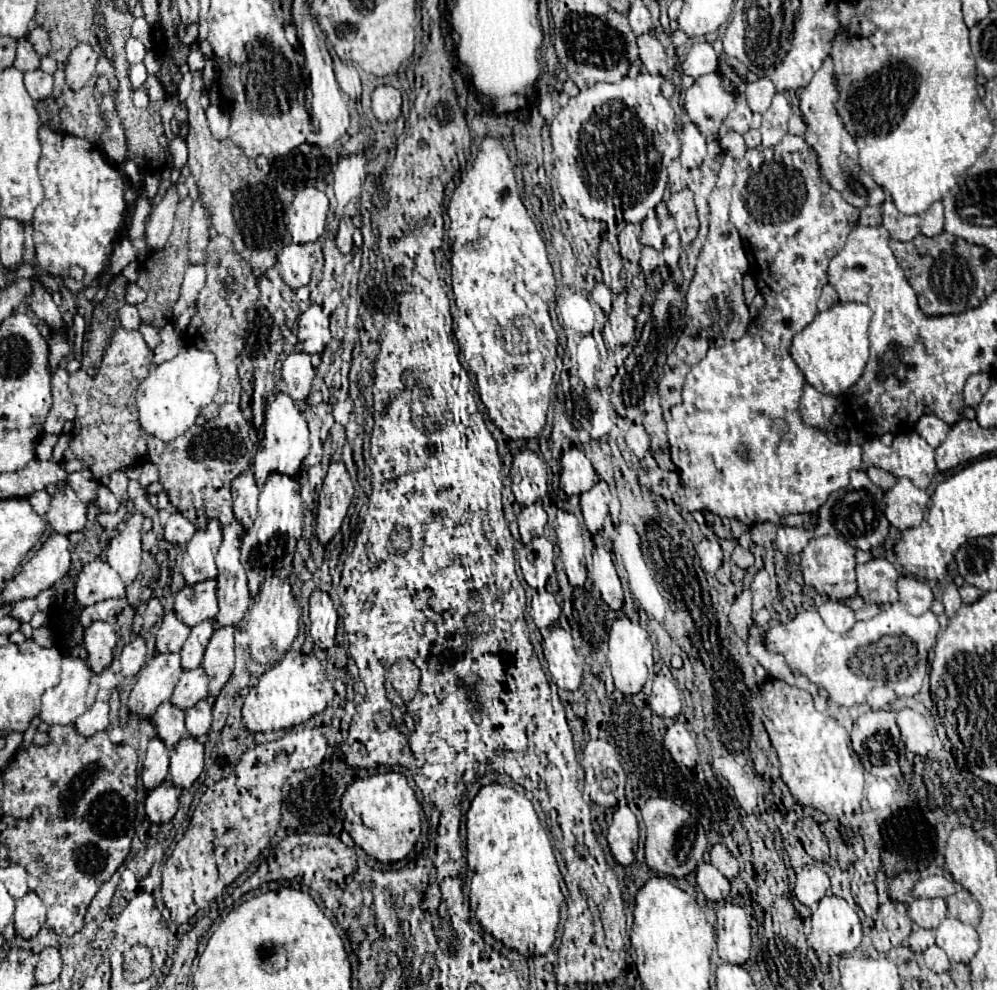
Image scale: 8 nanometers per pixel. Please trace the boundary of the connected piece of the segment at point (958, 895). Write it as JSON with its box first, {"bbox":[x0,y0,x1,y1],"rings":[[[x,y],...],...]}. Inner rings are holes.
{"bbox":[945,886,981,926],"rings":[[[959,886],[953,896],[947,896],[945,898],[945,902],[947,902],[947,910],[949,910],[951,916],[955,916],[961,922],[967,922],[971,926],[977,926],[979,924],[981,910],[979,910],[977,902],[973,900],[973,896],[965,888]]]}

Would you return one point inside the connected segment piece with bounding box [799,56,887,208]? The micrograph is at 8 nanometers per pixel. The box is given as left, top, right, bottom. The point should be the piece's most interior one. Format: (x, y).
(836, 150)

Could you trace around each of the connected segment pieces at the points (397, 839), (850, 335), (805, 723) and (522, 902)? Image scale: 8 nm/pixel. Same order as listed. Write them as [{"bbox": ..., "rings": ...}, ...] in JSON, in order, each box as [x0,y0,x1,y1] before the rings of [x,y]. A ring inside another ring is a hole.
[{"bbox":[341,772,421,862],"rings":[[[399,772],[375,774],[355,780],[341,798],[343,828],[361,846],[367,856],[379,862],[397,862],[413,850],[421,832],[421,804],[415,792],[407,784],[407,778]]]},{"bbox":[791,302,871,396],"rings":[[[855,302],[835,304],[831,310],[819,312],[815,320],[793,338],[791,356],[805,380],[827,396],[845,394],[863,374],[869,360],[867,326],[871,320],[871,308]]]},{"bbox":[761,678,865,818],"rings":[[[769,678],[761,684],[763,714],[769,720],[765,730],[781,762],[781,780],[801,806],[811,806],[831,818],[843,818],[861,810],[865,772],[859,756],[851,748],[845,726],[821,714],[813,706],[809,692]]]},{"bbox":[467,782,563,956],"rings":[[[491,782],[483,786],[475,800],[467,810],[467,876],[471,894],[477,898],[475,916],[485,932],[493,934],[501,940],[507,948],[521,952],[523,956],[545,954],[553,940],[559,926],[559,908],[563,902],[563,894],[559,890],[561,872],[557,868],[557,860],[549,842],[545,828],[541,826],[535,808],[529,798],[515,792],[511,786],[503,786]]]}]

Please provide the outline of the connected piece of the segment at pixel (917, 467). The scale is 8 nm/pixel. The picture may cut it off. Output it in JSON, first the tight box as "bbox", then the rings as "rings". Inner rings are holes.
{"bbox":[863,434,935,488],"rings":[[[899,434],[891,446],[881,444],[877,438],[863,444],[865,466],[877,466],[893,476],[909,478],[917,488],[927,488],[935,474],[933,448],[917,434]]]}

